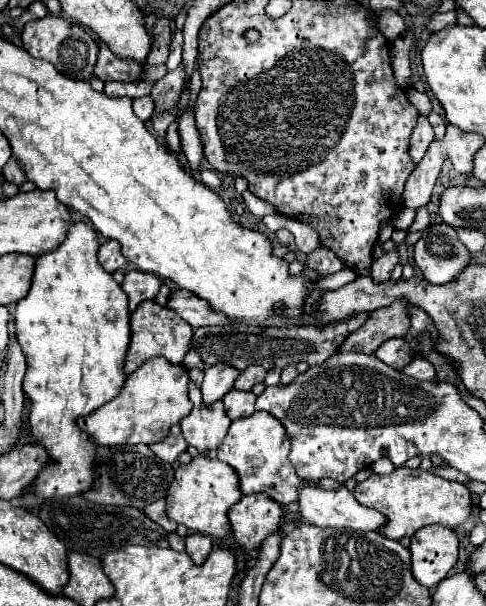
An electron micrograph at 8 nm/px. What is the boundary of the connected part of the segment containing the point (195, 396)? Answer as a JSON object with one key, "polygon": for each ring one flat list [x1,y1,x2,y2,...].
{"polygon":[[190,382,190,400,194,402,192,412,180,422,182,434,190,446,194,446,202,456,214,458,216,448,226,436,232,420,228,418,222,402,204,406,200,388]]}

